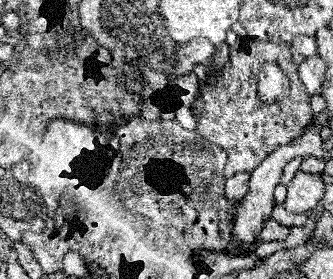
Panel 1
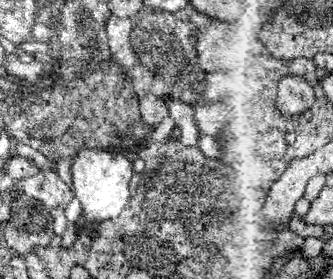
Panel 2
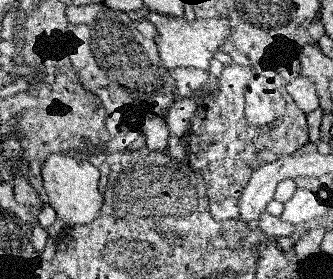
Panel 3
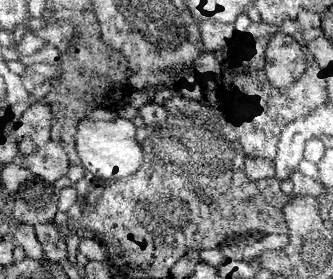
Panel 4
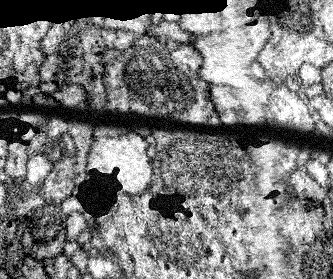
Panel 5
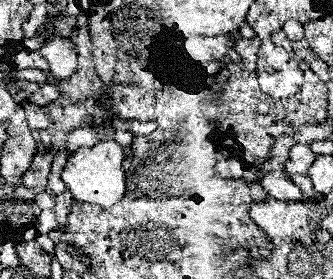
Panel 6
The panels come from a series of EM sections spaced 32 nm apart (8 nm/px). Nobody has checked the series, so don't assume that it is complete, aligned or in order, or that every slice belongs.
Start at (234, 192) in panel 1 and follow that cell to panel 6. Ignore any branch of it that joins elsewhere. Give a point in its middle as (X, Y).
(230, 168)

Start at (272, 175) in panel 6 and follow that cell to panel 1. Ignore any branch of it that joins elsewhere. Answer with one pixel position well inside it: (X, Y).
(280, 214)

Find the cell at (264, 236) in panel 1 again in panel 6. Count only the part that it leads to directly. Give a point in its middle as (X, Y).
(177, 227)

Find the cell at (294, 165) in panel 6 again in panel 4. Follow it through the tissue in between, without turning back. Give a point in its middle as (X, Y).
(315, 149)

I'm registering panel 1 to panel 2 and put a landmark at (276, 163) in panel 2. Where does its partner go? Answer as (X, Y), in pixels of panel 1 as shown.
(257, 148)

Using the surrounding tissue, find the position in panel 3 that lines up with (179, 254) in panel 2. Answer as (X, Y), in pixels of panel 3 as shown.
(154, 251)

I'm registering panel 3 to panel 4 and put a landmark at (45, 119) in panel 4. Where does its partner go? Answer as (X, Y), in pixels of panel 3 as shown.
(17, 147)

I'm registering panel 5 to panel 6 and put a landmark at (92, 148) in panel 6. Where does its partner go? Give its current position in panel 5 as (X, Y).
(116, 138)

